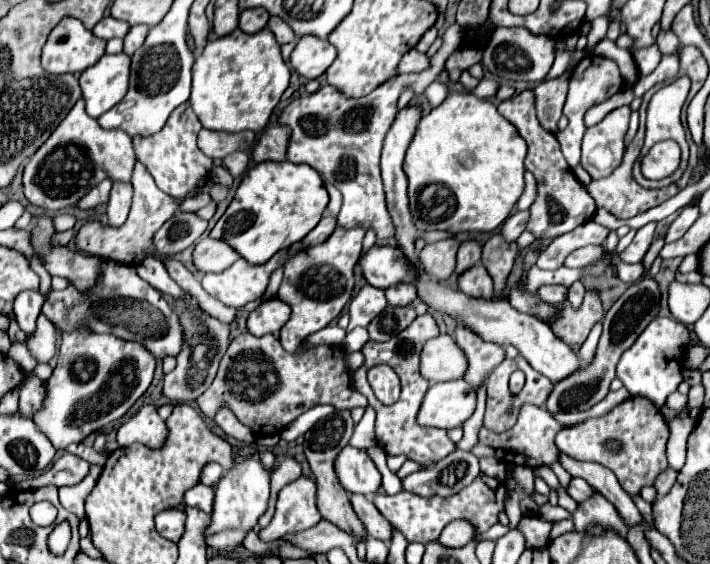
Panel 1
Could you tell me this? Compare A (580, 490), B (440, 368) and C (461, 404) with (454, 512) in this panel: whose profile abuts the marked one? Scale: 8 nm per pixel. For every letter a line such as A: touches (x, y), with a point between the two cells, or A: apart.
A: apart
B: apart
C: apart

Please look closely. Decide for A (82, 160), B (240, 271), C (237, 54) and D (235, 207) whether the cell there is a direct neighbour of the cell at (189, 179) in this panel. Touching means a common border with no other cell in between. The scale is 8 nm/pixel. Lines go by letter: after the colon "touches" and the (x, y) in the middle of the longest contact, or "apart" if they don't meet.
A: touches (133, 150)
B: apart
C: touches (195, 114)
D: apart

